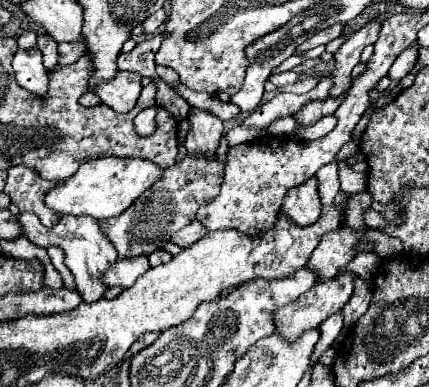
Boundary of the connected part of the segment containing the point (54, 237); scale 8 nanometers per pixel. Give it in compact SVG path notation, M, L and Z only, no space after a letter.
M18 213L18 223L22 227L22 235L26 235L32 243L46 247L46 245L58 245L64 249L66 265L76 277L76 285L84 301L98 301L106 293L108 285L102 281L104 273L112 269L114 261L118 261L118 253L110 239L100 231L94 217L76 217L76 215L64 215L58 225L52 225L49 229L44 227L36 215L32 213Z

